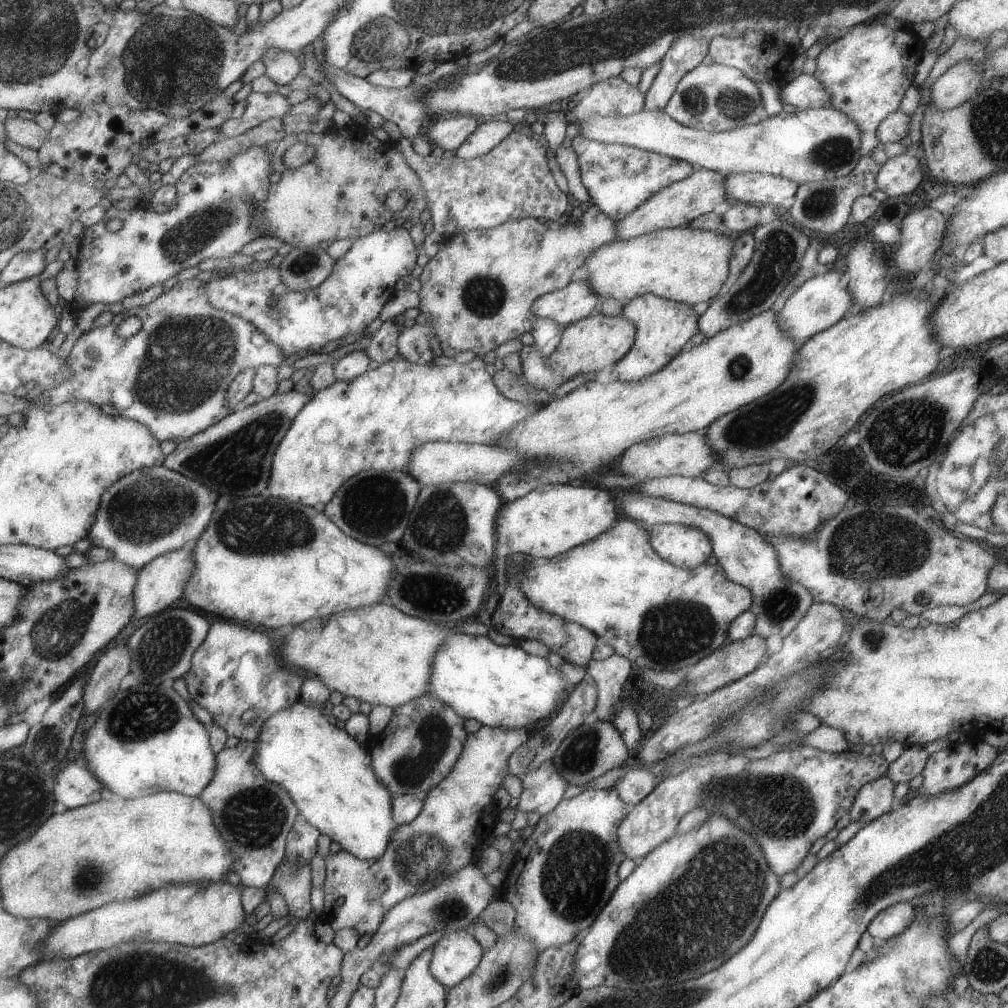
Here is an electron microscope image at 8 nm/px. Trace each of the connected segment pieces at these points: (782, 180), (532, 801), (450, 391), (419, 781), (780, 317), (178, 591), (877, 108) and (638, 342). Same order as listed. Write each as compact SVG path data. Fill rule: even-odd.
M765 173L728 175L725 181L729 201L758 206L773 204L778 210L784 200L796 196L799 186L785 177Z
M552 761L542 767L530 770L519 777L523 792L517 809L523 812L537 812L541 816L550 814L560 804L569 783L557 772Z
M400 355L393 360L382 364L376 370L368 370L361 376L350 381L335 381L330 387L318 390L313 393L313 398L298 412L294 418L292 425L283 440L279 443L276 453L273 457L271 465L271 478L267 488L267 494L271 497L278 497L281 500L297 503L306 507L314 507L316 504L331 502L336 492L346 483L346 480L352 478L356 474L374 470L374 471L407 471L410 460L412 459L414 450L420 449L424 444L435 441L443 441L448 443L477 443L492 445L497 439L503 435L508 435L522 420L537 414L542 404L533 403L534 399L529 400L528 403L520 403L514 400L506 399L496 387L493 378L486 372L486 363L480 358L476 357L468 364L457 364L450 360L450 364L445 364L443 361L431 363L429 365L418 365L410 363Z
M428 692L397 707L388 726L369 743L376 778L395 797L428 794L450 775L458 762L468 737L464 722L449 705Z
M830 269L824 275L809 279L802 287L786 300L786 304L777 314L777 323L798 344L806 342L817 333L823 332L837 324L854 308L854 298L847 289L846 274Z
M190 540L182 549L175 549L161 555L138 569L138 583L134 588L135 612L133 618L155 616L167 610L174 601L183 598L186 584L191 580L196 569L193 552L196 542L197 540Z
M883 22L868 24L861 23L850 28L850 32L843 32L836 38L836 42L828 44L815 58L817 68L813 72L814 78L820 80L822 88L830 94L828 107L840 110L846 114L854 124L861 129L861 154L870 157L873 151L881 144L877 136L877 129L882 120L891 113L900 109L901 101L911 85L915 85L916 67L919 65L923 52L924 41L920 39L910 28L891 30Z
M654 294L638 296L624 304L622 318L634 324L636 337L630 351L611 368L613 378L621 382L638 381L659 372L699 333L699 317L692 306Z

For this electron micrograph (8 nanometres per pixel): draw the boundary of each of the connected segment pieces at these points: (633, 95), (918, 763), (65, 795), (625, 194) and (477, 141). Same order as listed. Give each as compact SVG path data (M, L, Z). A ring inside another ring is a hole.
M620 76L608 78L589 88L589 92L580 97L580 101L573 108L570 115L576 120L586 120L594 114L606 118L618 114L630 116L644 110L646 95L632 86Z
M910 745L886 770L886 776L895 782L910 782L912 778L922 774L929 754L923 745Z
M80 761L66 764L55 776L53 795L67 809L83 807L102 799L103 784Z
M579 134L572 146L578 155L578 165L583 186L587 189L593 205L600 208L614 223L646 203L661 189L691 176L696 166L682 160L646 151L637 147L600 143Z
M504 117L481 121L478 128L458 148L457 156L472 159L486 155L514 130L514 125Z

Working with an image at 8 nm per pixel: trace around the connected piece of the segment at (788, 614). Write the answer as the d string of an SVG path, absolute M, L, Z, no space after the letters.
M630 490L622 496L622 510L628 519L639 523L642 521L646 526L677 523L702 530L710 538L713 553L726 577L731 582L745 587L752 594L753 600L749 610L757 619L754 633L762 639L774 634L782 639L789 636L815 602L806 586L785 576L773 545L752 528L706 509Z

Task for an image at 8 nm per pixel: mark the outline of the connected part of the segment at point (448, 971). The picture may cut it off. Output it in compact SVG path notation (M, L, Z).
M466 930L448 931L433 946L430 973L439 984L453 988L474 973L483 952L473 934Z

